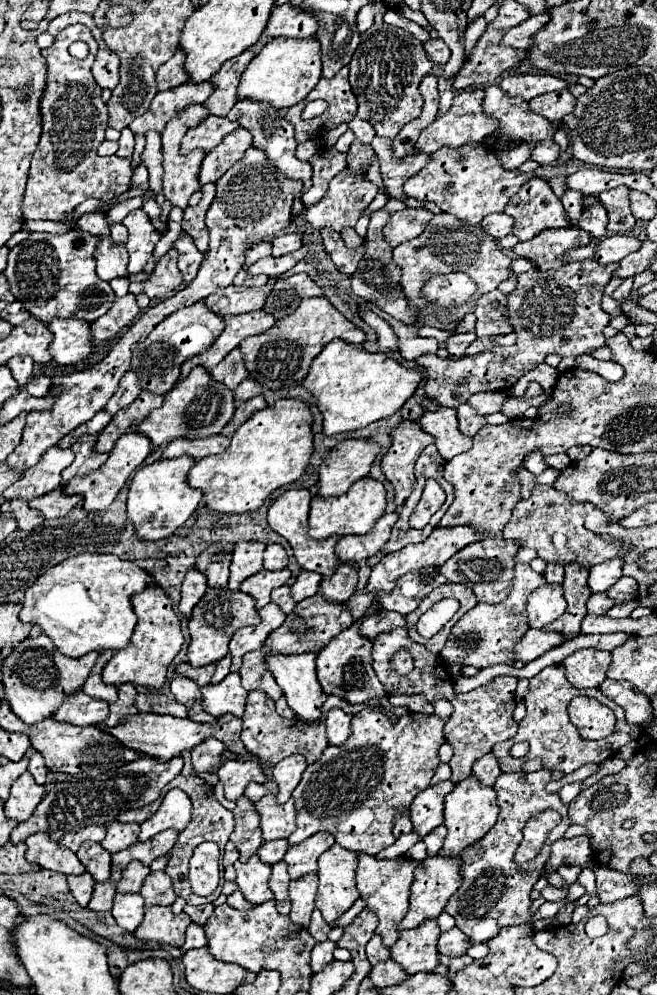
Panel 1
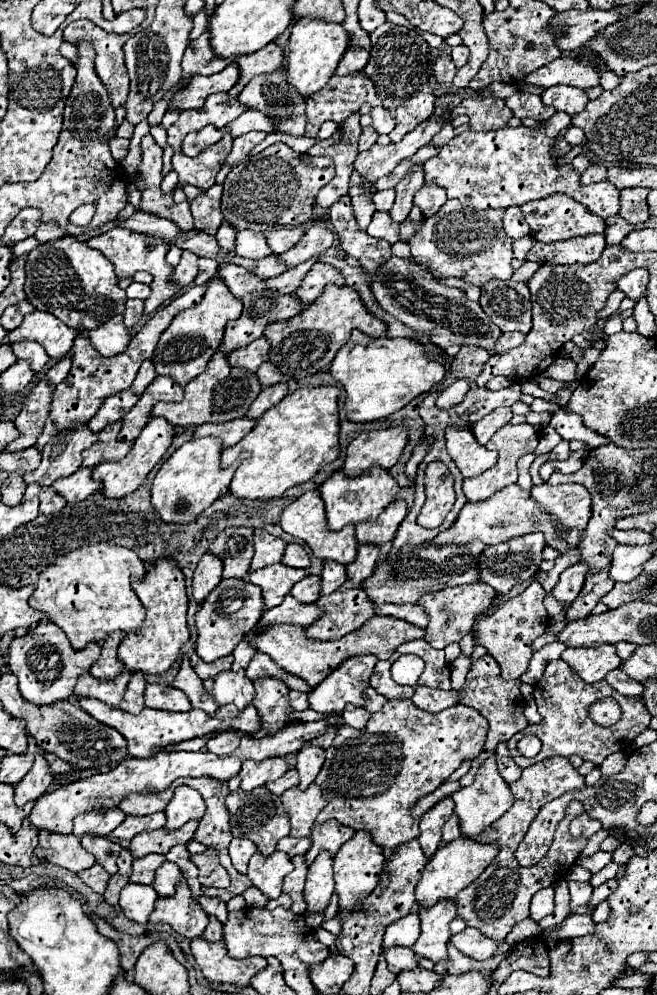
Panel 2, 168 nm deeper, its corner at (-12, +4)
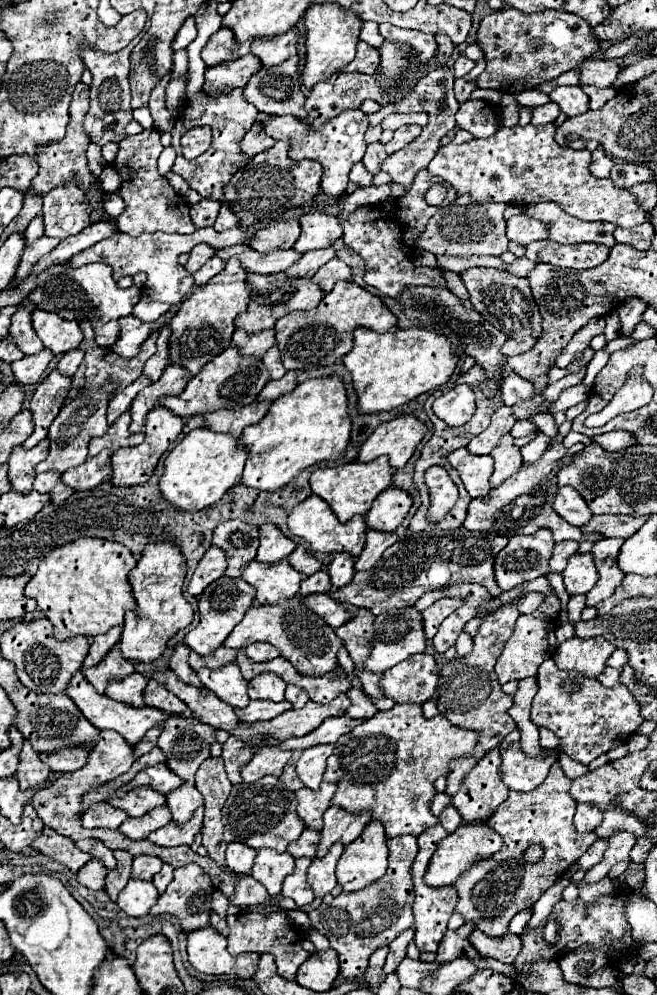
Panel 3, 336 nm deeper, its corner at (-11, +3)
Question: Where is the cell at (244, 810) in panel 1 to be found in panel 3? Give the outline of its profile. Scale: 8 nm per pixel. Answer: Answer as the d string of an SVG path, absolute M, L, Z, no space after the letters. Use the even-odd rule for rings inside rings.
M268 775L254 783L238 783L232 787L232 793L222 809L222 823L224 823L224 839L226 843L244 843L252 849L270 847L278 853L284 853L286 847L296 841L306 825L300 821L296 813L296 793L284 789L280 779Z

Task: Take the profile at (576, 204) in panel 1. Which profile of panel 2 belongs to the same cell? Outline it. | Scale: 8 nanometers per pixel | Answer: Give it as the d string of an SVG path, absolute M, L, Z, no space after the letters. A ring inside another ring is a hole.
M591 164L583 174L581 174L581 184L593 184L593 182L601 182L601 180L605 180L605 172L607 172L607 168L603 166L603 164Z

